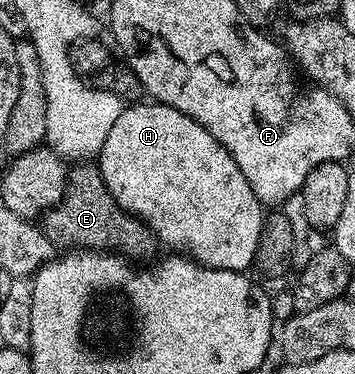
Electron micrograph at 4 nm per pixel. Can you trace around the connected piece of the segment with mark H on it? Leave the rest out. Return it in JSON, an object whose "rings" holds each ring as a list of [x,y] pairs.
{"rings":[[[161,102],[149,103],[149,106],[132,104],[125,108],[118,120],[114,120],[106,144],[102,144],[98,165],[110,196],[118,200],[123,210],[142,219],[163,245],[165,242],[172,246],[168,248],[193,262],[215,270],[247,271],[247,266],[251,267],[256,260],[258,236],[266,213],[258,196],[254,196],[254,188],[246,184],[246,176],[242,176],[242,168],[234,164],[230,152],[226,152],[202,124]]]}

